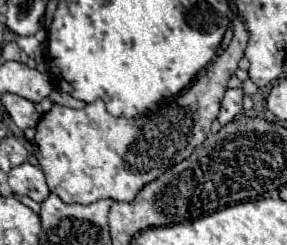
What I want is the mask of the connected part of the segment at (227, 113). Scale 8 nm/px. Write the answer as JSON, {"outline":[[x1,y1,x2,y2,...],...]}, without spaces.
{"outline":[[227,89,225,97,221,101,221,113,219,113,219,123,227,125,235,119,237,113,243,109,243,89]]}

